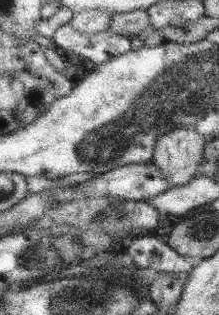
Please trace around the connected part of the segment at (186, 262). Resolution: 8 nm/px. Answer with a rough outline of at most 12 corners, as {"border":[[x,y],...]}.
{"border":[[135,236],[127,259],[139,268],[187,273],[203,260],[162,240]]}

